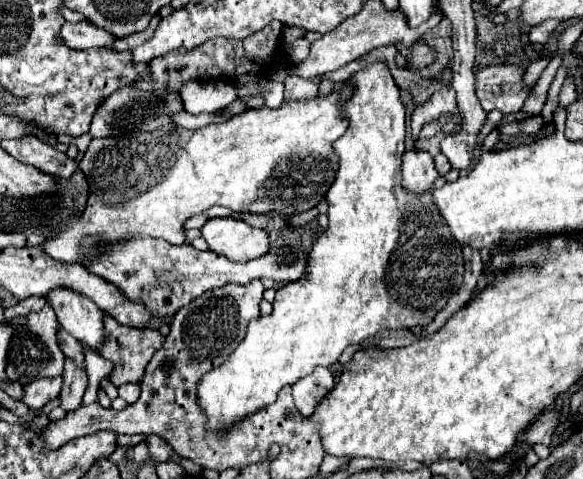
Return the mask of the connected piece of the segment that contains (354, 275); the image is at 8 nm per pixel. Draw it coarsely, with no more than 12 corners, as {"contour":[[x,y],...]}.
{"contour":[[384,62],[350,126],[310,278],[204,374],[208,428],[272,404],[462,286],[430,190],[402,186]]}

